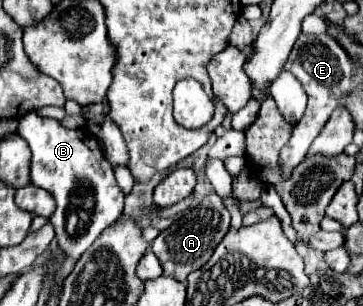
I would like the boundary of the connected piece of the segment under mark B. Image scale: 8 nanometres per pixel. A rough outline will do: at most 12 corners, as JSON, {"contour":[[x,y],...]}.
{"contour":[[30,112],[18,134],[30,182],[52,192],[66,260],[106,226],[124,192],[92,132]]}

